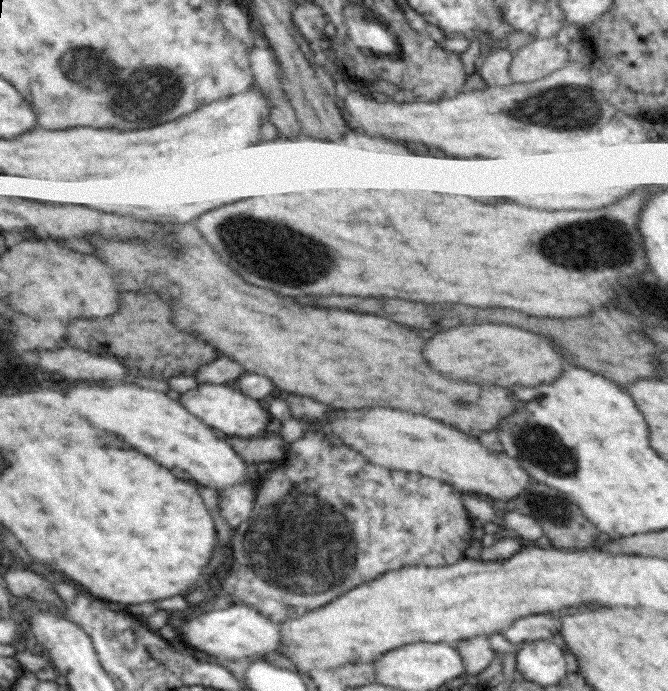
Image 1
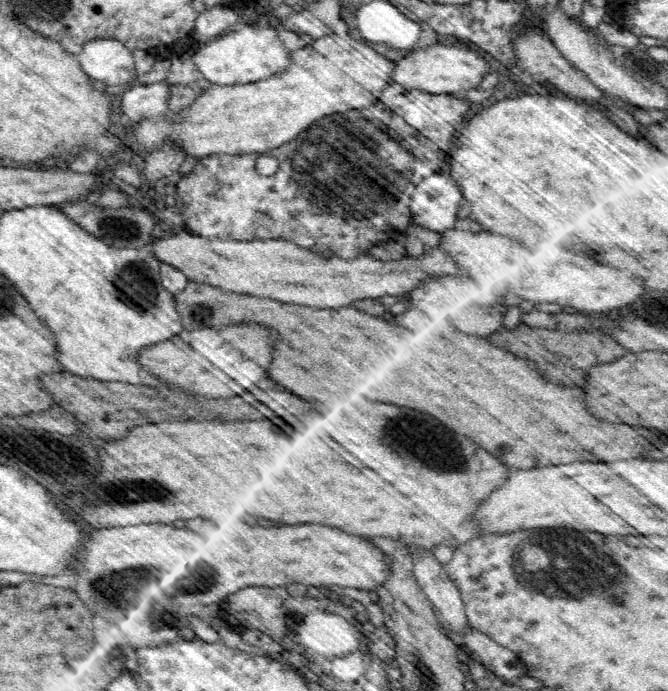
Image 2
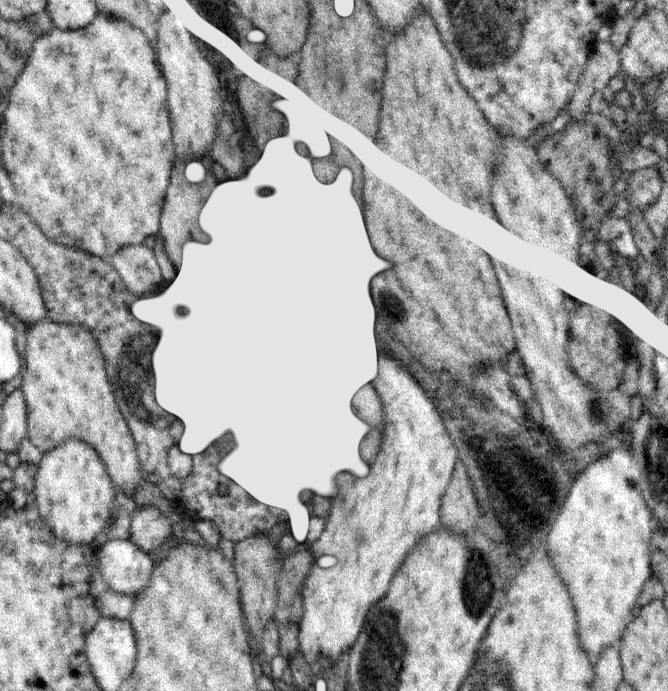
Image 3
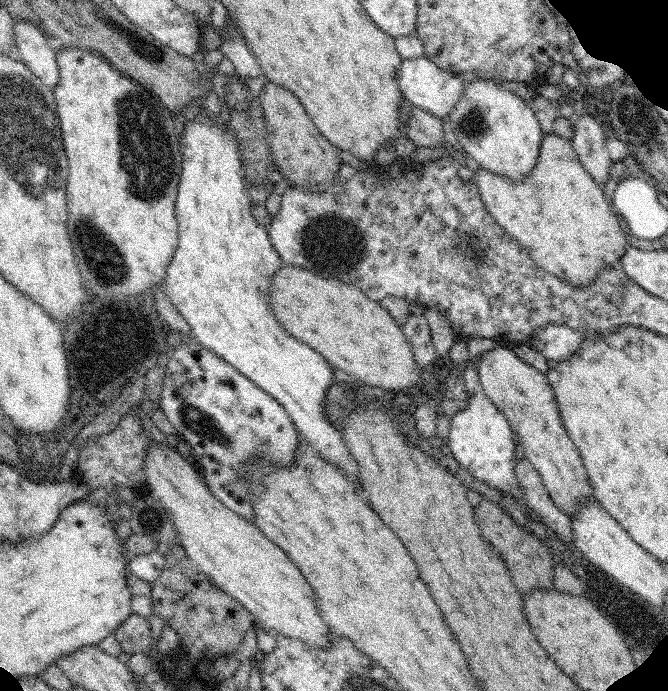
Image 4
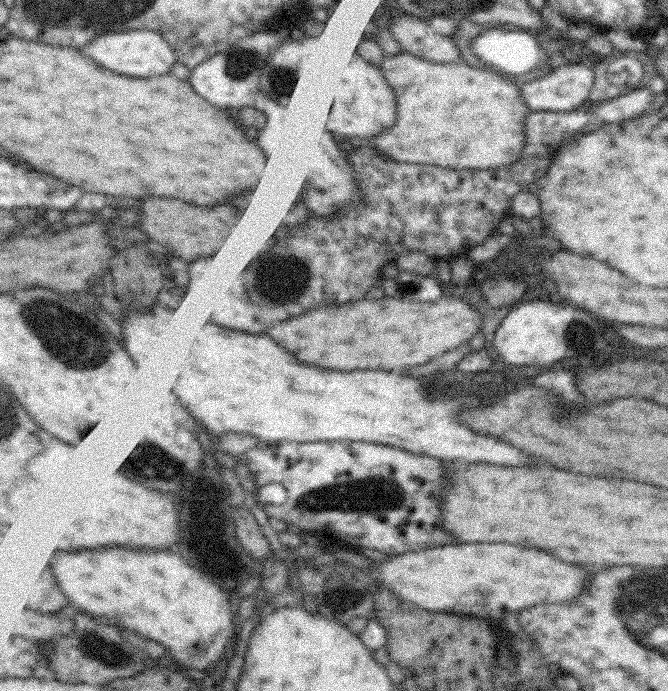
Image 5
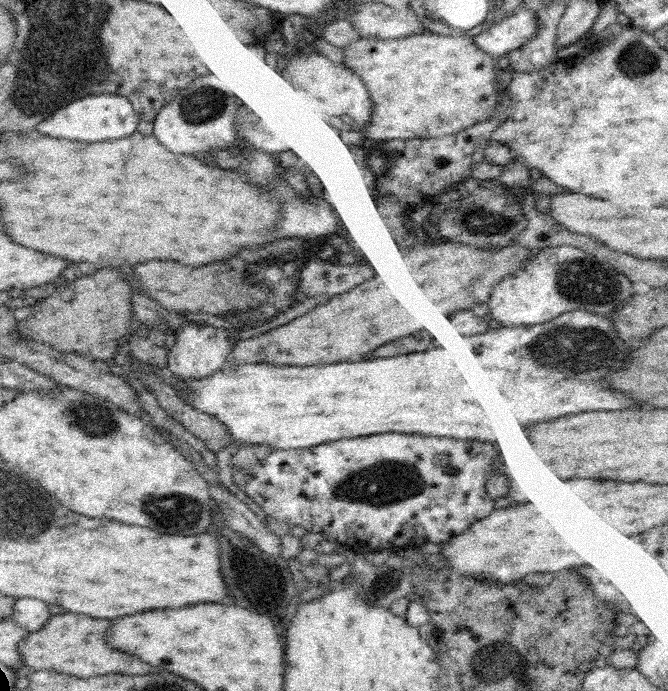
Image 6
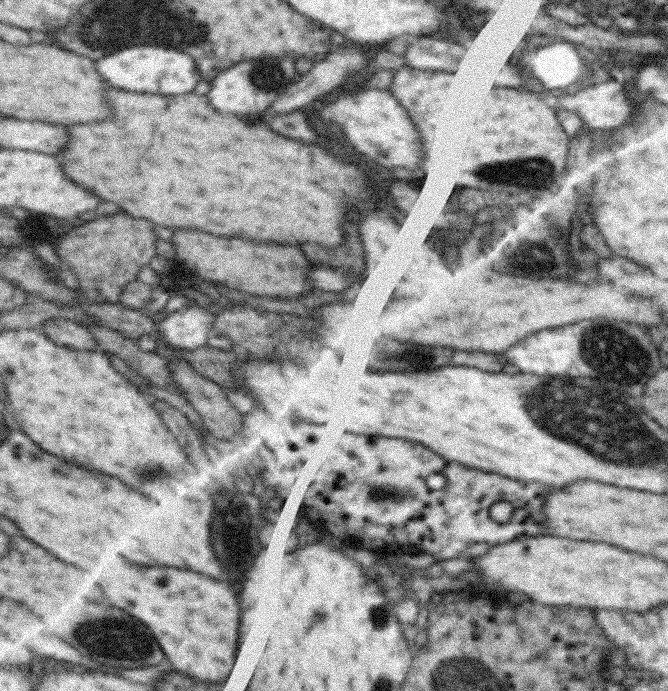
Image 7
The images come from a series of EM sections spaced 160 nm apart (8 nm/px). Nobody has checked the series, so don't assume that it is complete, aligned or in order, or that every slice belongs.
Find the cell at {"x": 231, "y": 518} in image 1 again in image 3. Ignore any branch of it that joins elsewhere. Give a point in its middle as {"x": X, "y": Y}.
{"x": 138, "y": 267}

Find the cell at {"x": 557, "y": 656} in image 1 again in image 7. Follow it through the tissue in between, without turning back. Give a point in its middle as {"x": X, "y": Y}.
{"x": 151, "y": 70}

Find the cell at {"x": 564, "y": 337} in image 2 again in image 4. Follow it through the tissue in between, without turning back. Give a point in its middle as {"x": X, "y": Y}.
{"x": 530, "y": 562}

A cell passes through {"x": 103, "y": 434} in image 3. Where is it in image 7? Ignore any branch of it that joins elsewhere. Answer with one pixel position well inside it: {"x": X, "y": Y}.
{"x": 503, "y": 141}

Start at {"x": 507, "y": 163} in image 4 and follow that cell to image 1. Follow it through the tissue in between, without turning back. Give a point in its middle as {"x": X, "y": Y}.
{"x": 423, "y": 666}

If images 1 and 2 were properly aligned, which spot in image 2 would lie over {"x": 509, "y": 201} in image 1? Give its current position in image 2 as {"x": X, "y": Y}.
{"x": 165, "y": 526}

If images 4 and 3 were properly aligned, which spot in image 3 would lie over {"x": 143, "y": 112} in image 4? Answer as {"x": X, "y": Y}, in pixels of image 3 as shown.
{"x": 374, "y": 663}

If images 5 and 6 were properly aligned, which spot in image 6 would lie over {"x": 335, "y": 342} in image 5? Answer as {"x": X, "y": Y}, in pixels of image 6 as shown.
{"x": 297, "y": 347}

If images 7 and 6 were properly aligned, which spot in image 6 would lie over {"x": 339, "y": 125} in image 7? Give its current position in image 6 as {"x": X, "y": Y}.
{"x": 327, "y": 113}

